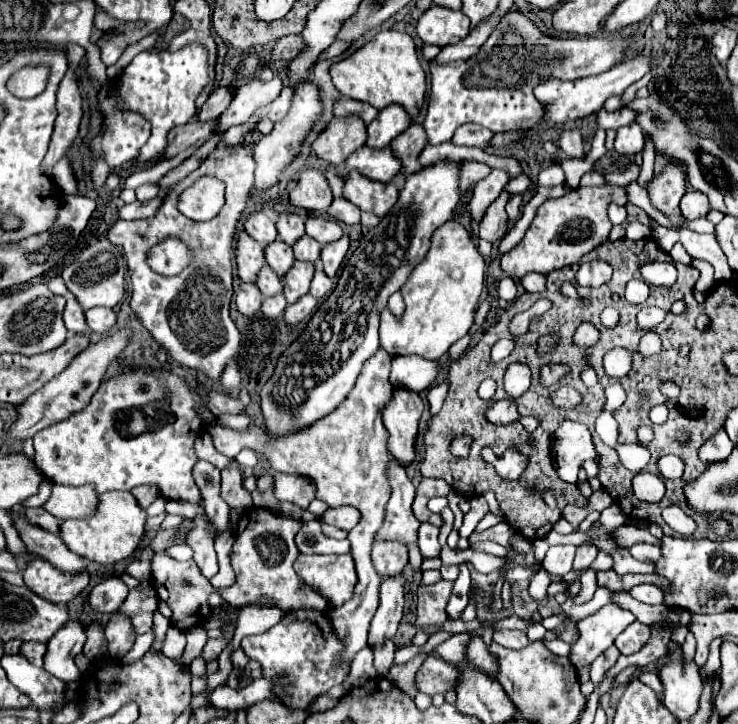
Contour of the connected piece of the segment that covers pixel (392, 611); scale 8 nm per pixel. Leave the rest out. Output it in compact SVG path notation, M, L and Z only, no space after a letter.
M395 574L381 582L381 604L373 616L369 628L369 644L383 644L385 638L393 638L403 618L405 608L405 578Z

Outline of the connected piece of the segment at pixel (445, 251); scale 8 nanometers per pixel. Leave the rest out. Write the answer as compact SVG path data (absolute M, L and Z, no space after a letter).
M457 220L445 222L439 230L435 230L427 258L415 266L411 278L401 288L405 312L401 316L393 316L389 310L381 312L381 348L391 356L415 354L425 360L439 360L473 326L483 282L485 260L473 244L469 232Z

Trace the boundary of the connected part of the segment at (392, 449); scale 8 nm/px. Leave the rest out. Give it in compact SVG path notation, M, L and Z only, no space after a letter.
M393 390L393 398L383 410L383 422L389 432L389 454L401 466L409 466L415 460L415 438L421 414L423 400L409 390Z

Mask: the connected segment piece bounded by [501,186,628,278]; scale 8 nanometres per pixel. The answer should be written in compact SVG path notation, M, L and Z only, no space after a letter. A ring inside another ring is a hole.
M601 186L601 188L575 188L569 190L565 196L555 200L545 200L537 214L525 232L523 240L501 258L501 268L505 274L513 278L523 278L529 272L541 272L549 274L553 270L559 270L563 266L575 264L603 244L611 230L611 220L607 218L609 204L624 206L628 202L627 193L624 187Z

